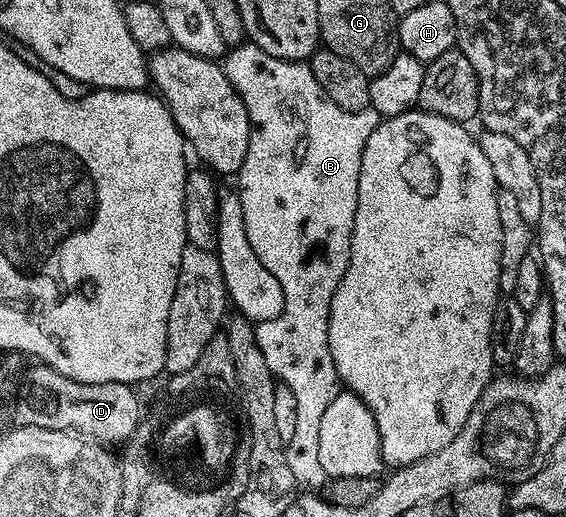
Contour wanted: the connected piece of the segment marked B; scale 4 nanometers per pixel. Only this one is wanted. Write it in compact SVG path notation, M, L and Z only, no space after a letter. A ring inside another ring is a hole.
M248 41L239 44L237 47L230 47L223 56L223 66L227 81L239 93L243 105L247 109L249 118L249 144L247 145L247 157L243 161L241 170L235 176L235 194L243 205L243 225L247 229L247 241L251 241L251 249L255 249L255 257L279 281L283 289L283 313L271 321L263 321L256 324L257 344L263 351L263 361L267 361L267 369L275 376L278 384L284 385L295 393L295 434L291 436L291 441L285 445L285 456L287 457L287 466L291 469L291 477L295 477L298 488L306 492L313 493L318 489L324 488L327 483L327 476L323 465L319 462L319 425L323 421L323 413L327 413L327 405L335 401L339 390L339 380L335 361L331 361L331 349L327 341L327 321L331 313L331 301L335 297L335 289L339 289L339 281L343 281L343 273L347 273L349 264L349 254L351 253L351 233L355 225L355 209L359 205L359 165L363 161L363 145L367 145L367 137L375 133L375 129L380 125L383 116L381 116L374 107L365 107L362 111L344 111L319 89L319 81L315 81L315 73L311 73L308 62L294 61L292 59L280 59L271 57L271 53L263 53L255 44Z

